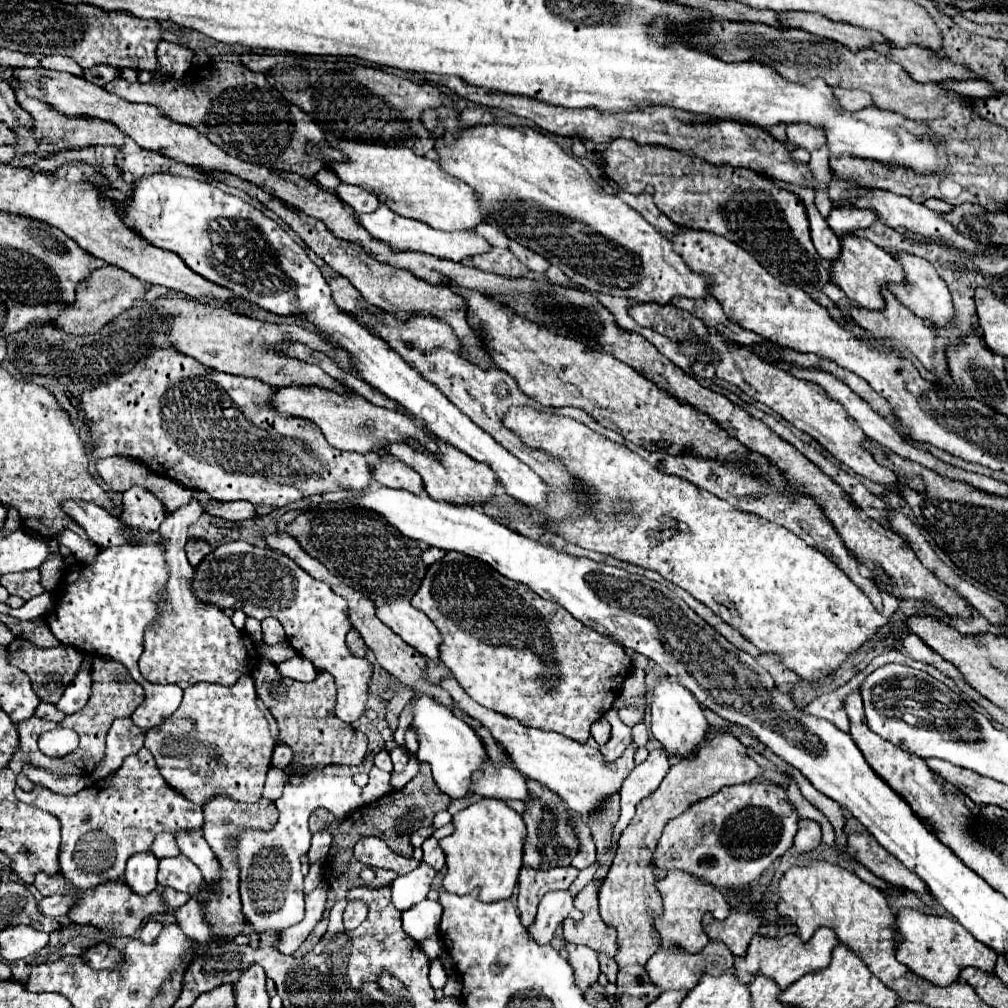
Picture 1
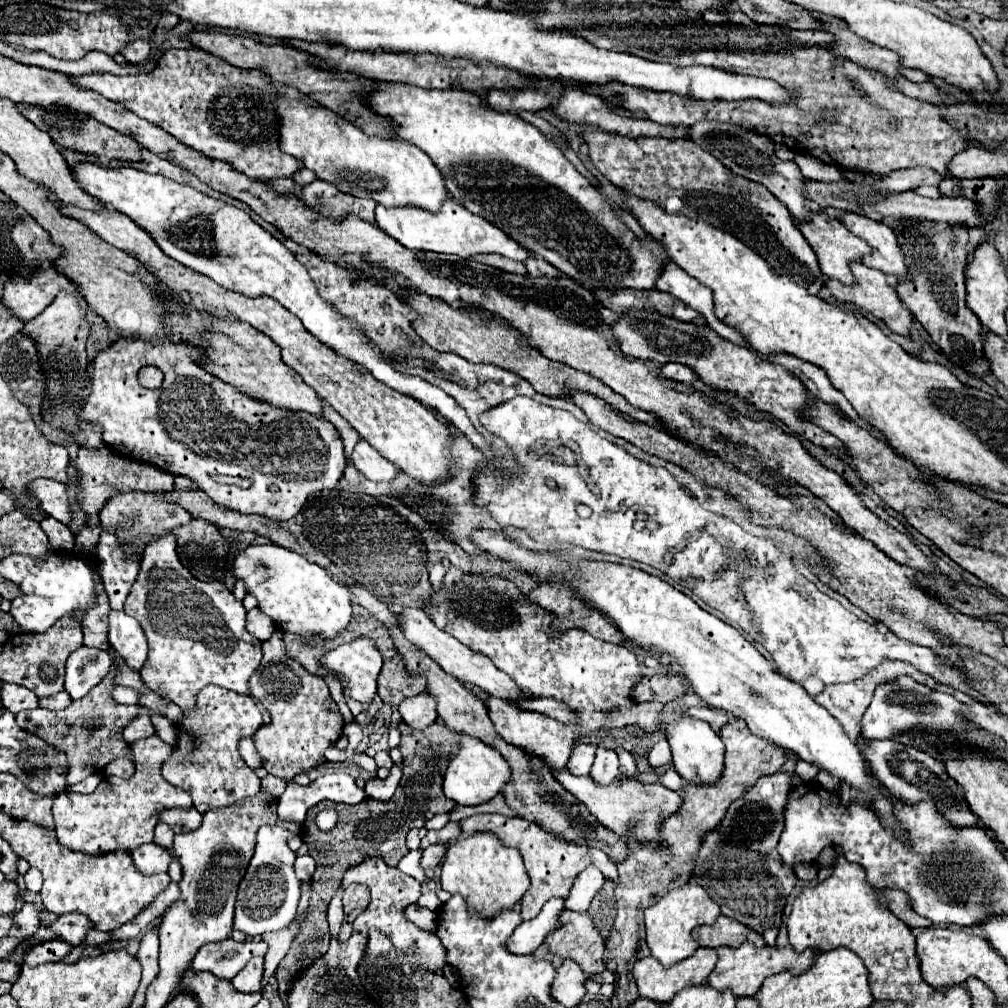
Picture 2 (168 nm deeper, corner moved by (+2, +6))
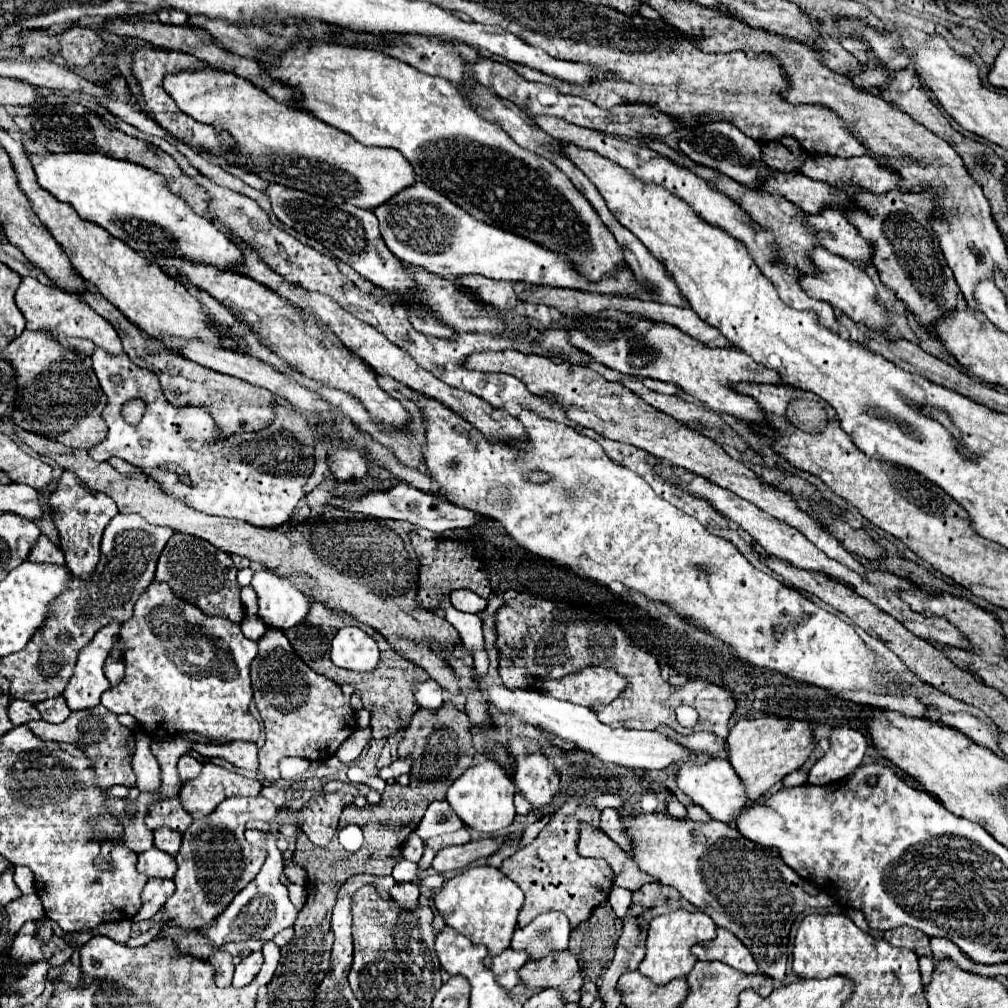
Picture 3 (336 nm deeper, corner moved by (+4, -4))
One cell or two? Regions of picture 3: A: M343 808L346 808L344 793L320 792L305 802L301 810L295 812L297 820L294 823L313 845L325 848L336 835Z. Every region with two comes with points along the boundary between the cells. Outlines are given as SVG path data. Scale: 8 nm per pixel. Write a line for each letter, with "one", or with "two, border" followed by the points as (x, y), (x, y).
A: one

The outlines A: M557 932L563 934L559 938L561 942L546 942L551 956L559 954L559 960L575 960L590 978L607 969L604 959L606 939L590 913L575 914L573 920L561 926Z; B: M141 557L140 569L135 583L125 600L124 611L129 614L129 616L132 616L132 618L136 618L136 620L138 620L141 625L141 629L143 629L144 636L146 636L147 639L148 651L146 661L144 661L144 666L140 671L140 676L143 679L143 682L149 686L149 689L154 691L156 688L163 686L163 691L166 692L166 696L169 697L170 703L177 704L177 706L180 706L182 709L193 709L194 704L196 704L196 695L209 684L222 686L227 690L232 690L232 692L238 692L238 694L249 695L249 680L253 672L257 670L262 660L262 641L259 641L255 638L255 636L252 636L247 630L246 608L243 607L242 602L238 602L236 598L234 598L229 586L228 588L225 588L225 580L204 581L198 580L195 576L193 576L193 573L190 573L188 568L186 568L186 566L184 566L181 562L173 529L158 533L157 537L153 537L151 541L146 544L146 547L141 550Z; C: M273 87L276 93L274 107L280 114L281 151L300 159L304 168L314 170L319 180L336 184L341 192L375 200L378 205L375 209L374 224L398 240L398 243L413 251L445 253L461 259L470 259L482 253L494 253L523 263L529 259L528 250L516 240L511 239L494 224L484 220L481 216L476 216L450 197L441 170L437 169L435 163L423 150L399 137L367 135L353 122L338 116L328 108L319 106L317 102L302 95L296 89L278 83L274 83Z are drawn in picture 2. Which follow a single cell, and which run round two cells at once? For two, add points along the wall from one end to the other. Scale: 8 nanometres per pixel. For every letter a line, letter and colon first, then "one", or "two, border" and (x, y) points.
A: one
B: one
C: two, border (450, 198), (435, 213), (418, 207), (400, 206), (389, 208), (382, 204), (378, 205)

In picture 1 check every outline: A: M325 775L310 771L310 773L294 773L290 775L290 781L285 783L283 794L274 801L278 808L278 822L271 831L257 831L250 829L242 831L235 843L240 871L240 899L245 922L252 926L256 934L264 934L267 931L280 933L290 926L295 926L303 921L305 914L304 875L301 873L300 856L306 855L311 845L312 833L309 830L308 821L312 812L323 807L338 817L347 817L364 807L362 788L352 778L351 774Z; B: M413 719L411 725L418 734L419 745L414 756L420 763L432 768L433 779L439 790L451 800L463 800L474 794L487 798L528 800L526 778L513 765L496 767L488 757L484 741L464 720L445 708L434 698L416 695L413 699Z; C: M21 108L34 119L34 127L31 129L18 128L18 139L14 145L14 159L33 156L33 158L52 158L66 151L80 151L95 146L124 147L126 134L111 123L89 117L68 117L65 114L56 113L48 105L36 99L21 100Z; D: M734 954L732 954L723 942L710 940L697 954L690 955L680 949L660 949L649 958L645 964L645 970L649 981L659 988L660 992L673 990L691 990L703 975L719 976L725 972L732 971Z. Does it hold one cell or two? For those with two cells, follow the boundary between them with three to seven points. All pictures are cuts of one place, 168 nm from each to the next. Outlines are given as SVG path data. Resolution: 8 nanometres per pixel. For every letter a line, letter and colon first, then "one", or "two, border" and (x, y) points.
A: one
B: two, border (488, 757), (483, 768), (473, 776), (471, 788), (475, 793)
C: one
D: one

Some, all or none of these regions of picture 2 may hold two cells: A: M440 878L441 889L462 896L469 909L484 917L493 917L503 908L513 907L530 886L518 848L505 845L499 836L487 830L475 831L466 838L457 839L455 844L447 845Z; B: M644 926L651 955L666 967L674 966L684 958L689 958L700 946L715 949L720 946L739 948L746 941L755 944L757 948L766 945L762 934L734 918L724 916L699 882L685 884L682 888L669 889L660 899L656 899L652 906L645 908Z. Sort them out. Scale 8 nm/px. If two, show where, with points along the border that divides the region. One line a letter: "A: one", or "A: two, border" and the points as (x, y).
A: one
B: two, border (721, 913), (713, 923), (701, 924), (691, 932), (692, 937), (700, 945)

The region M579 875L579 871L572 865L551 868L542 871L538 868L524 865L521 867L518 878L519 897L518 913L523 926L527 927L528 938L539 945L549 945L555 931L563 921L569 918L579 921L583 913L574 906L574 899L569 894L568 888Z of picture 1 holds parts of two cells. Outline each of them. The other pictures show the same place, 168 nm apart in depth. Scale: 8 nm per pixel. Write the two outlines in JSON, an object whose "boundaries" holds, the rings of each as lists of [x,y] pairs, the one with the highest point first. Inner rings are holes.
{"boundaries":[[[[524,865],[518,878],[518,913],[523,926],[528,927],[535,920],[539,902],[553,891],[568,891],[579,871],[572,865],[542,871]]],[[[553,891],[545,894],[539,902],[535,920],[527,927],[528,938],[539,945],[549,945],[555,931],[569,918],[579,921],[583,913],[574,906],[569,891]]]]}

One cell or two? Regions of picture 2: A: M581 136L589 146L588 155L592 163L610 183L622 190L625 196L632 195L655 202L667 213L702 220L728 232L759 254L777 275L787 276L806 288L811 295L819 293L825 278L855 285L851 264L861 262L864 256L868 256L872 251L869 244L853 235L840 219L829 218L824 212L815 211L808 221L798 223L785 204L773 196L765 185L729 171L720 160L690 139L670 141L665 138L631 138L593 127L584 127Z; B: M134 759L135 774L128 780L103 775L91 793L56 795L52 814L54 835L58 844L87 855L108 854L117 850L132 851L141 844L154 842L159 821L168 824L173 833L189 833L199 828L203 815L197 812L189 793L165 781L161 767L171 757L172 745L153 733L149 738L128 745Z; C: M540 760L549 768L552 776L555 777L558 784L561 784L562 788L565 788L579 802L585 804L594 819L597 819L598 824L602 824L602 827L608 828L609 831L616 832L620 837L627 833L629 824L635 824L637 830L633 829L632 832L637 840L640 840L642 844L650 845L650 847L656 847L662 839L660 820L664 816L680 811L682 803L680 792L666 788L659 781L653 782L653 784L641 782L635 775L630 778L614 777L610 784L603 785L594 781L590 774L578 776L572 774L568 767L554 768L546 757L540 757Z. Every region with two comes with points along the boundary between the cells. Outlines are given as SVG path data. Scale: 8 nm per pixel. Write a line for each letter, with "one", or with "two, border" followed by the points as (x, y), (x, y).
A: two, border (797, 222), (796, 226), (815, 252), (818, 266), (825, 277)
B: two, border (194, 807), (188, 809), (164, 809), (158, 815), (159, 820)
C: one

